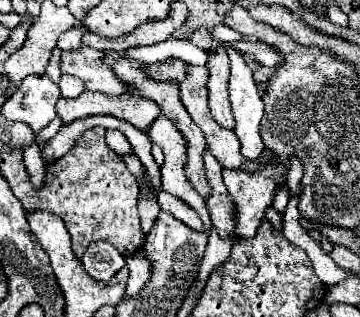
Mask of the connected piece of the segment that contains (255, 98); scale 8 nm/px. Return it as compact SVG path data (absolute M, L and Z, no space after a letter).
M226 49L232 65L230 73L230 103L232 103L232 113L234 113L234 133L240 139L240 153L248 161L260 161L260 153L264 151L264 143L260 139L260 119L264 113L262 99L258 95L258 87L252 79L252 71L244 63L242 53L234 49Z

